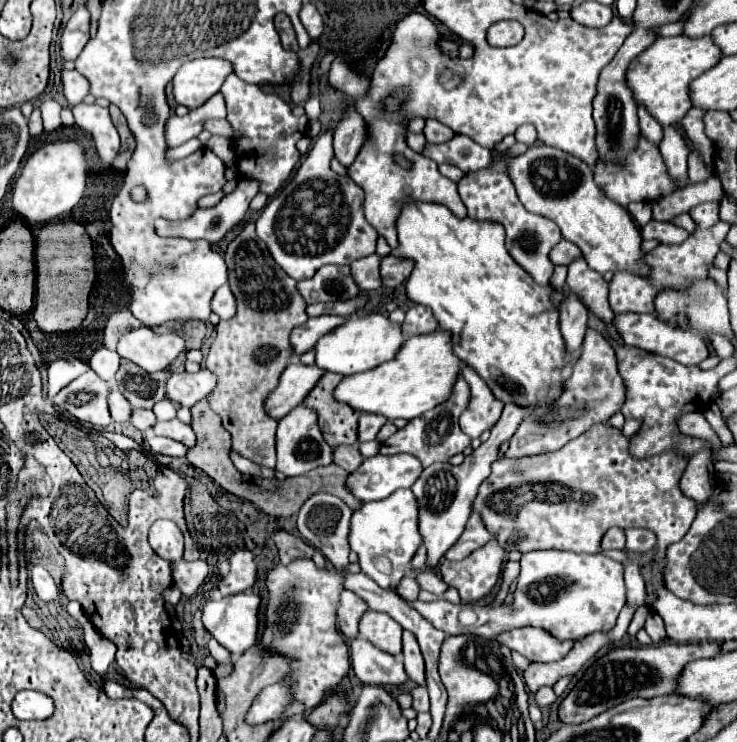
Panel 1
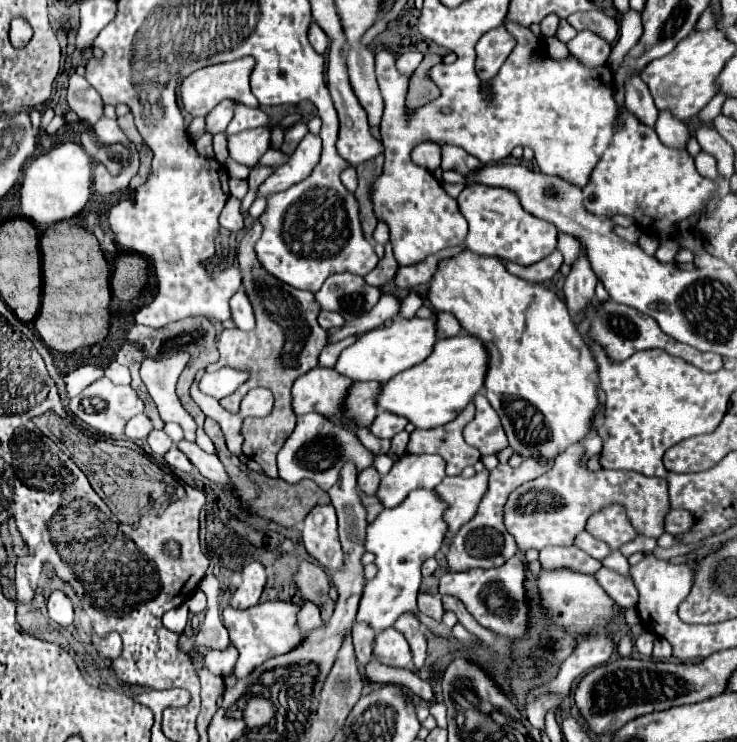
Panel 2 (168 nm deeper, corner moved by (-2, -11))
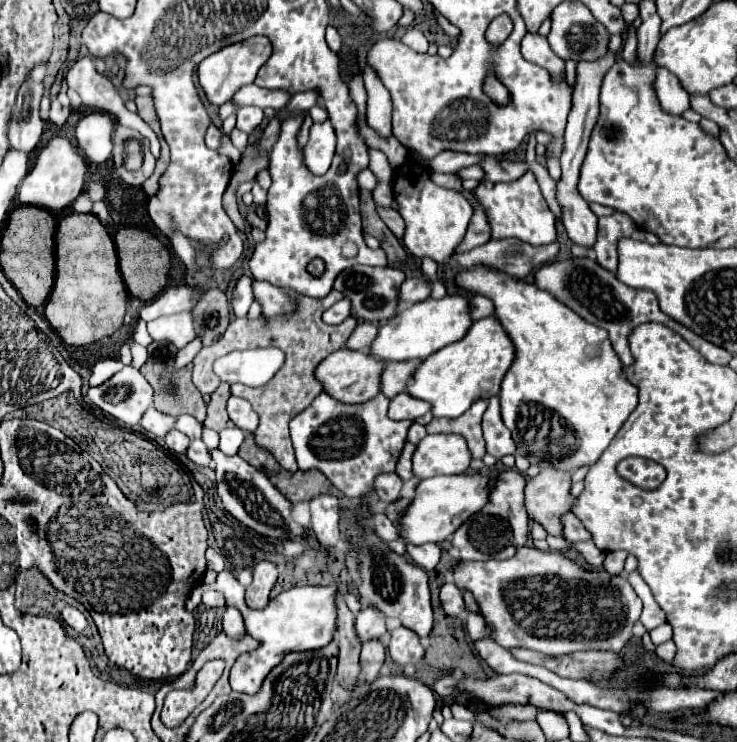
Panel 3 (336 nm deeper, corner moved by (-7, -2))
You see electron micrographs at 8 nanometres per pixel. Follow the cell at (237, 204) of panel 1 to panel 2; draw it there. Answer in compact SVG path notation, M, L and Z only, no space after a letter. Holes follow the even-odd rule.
M308 133L308 135L300 141L300 145L296 147L296 151L292 153L290 161L288 161L286 165L278 167L278 169L258 187L256 197L264 197L264 199L266 199L268 195L286 191L290 185L306 179L306 175L310 175L310 171L316 167L318 159L320 159L320 149L322 149L320 137Z

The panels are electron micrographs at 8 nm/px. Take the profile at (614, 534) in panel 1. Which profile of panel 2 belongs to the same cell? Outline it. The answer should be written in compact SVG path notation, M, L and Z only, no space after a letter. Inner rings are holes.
M582 531L582 535L578 535L578 539L576 539L574 545L576 545L578 549L586 551L590 557L600 559L600 561L612 553L612 549L608 547L608 543L604 543L604 541L600 541L600 539L592 537L588 531Z

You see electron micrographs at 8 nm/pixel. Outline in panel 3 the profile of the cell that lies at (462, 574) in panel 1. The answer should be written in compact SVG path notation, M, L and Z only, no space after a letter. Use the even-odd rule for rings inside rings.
M523 546L513 558L487 562L459 562L453 582L473 592L481 616L491 624L489 636L503 648L531 648L549 656L571 654L579 650L611 650L621 652L633 636L633 626L641 616L641 602L631 588L627 574L609 574L607 570L585 570L563 552L543 552Z

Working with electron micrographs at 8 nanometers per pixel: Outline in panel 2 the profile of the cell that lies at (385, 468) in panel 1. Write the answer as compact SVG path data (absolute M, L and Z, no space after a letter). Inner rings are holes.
M404 455L382 475L376 491L378 501L390 509L400 505L414 489L432 489L446 477L444 459L438 455Z

